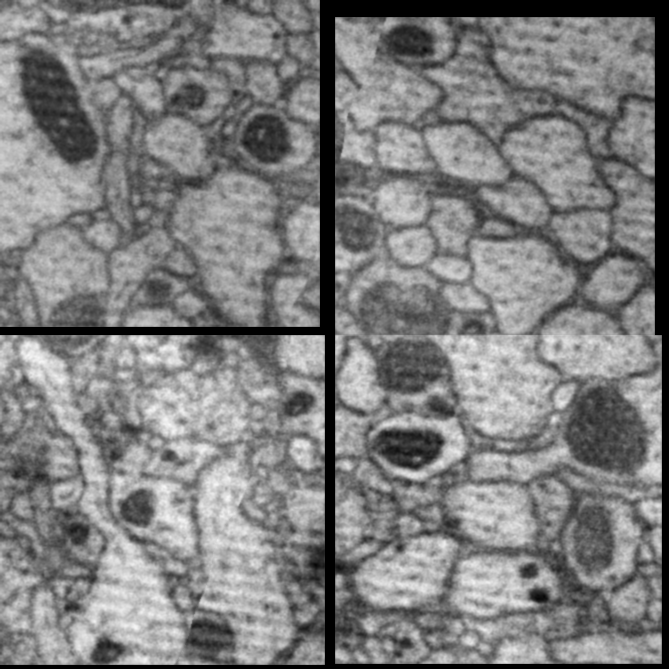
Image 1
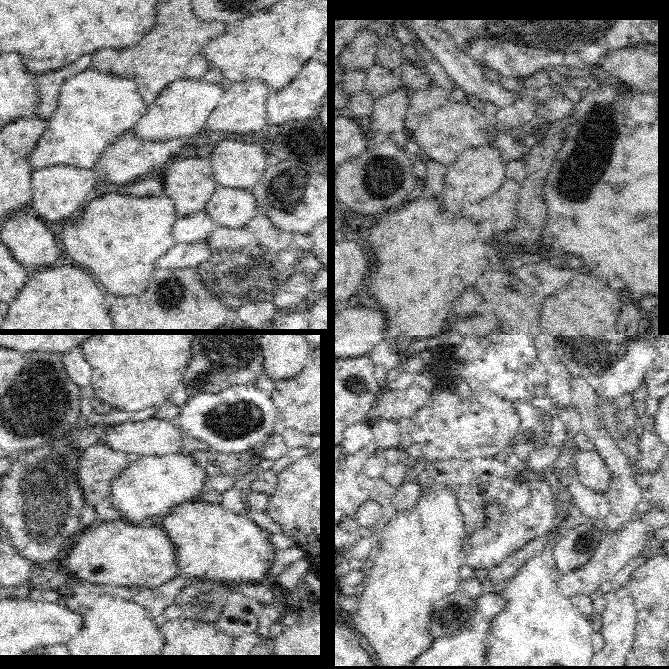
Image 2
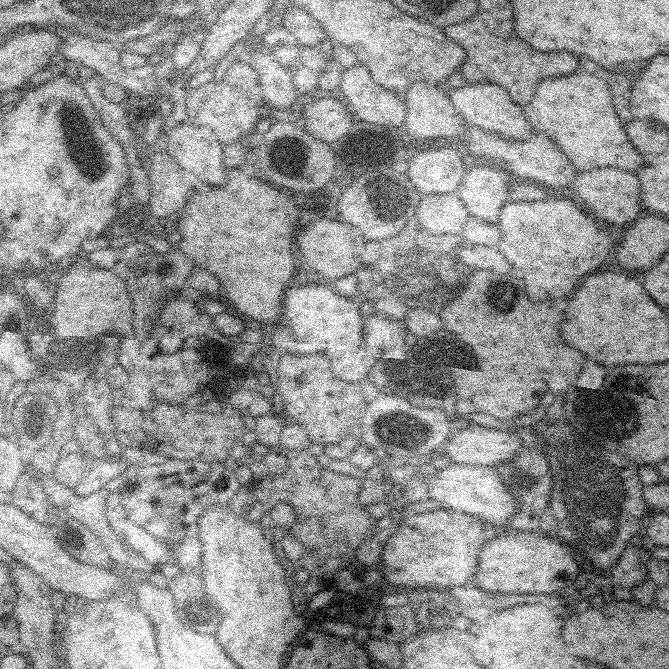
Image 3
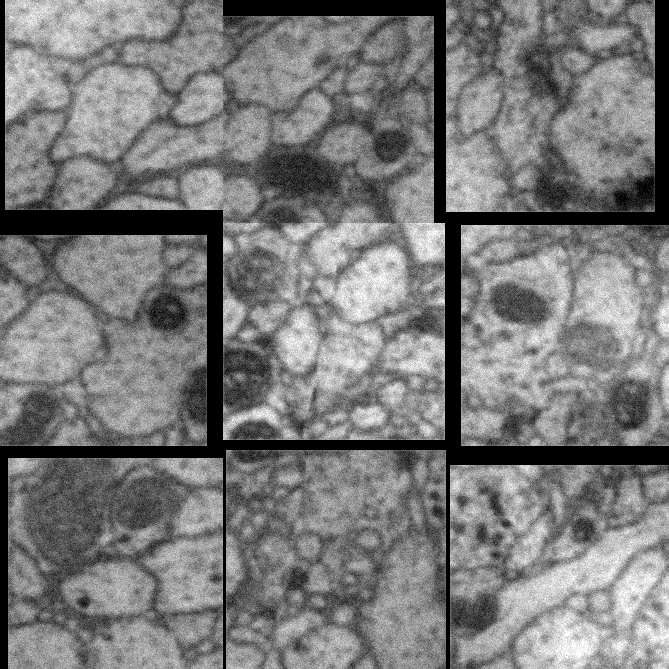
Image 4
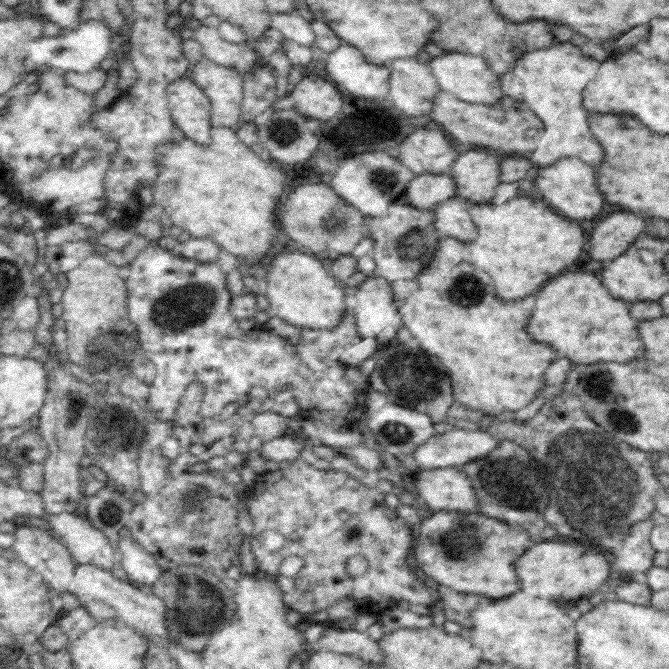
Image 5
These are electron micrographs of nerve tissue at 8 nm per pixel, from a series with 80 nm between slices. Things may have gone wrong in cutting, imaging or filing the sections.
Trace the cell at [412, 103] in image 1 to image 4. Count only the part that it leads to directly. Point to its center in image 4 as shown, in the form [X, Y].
[279, 67]

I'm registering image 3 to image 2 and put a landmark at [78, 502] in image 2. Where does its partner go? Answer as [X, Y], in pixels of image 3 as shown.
[560, 515]

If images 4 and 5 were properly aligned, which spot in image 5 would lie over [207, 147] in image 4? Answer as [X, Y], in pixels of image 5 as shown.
[473, 133]

